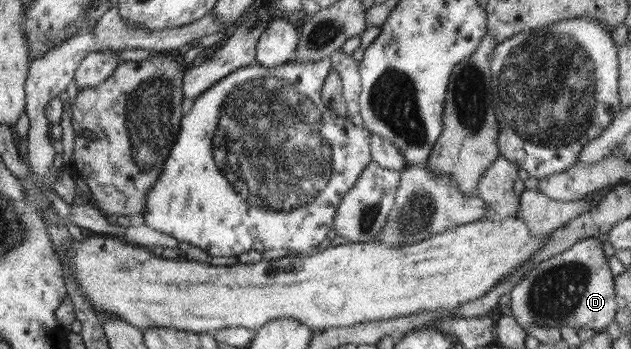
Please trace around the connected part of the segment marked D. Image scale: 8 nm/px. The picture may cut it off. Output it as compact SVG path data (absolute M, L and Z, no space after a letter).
M597 237L580 239L565 252L536 267L525 268L524 272L524 279L512 287L509 305L514 320L522 329L548 326L560 331L562 326L568 326L576 332L583 328L604 332L615 321L615 277Z

